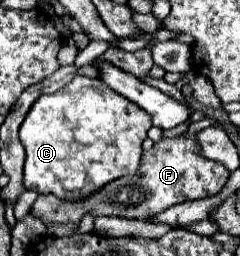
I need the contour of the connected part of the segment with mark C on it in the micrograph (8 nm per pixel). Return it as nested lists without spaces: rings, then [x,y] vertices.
[[[76,75],[68,85],[64,85],[64,89],[40,97],[20,127],[20,141],[26,149],[24,185],[28,189],[38,189],[40,193],[56,193],[56,197],[82,197],[98,191],[100,185],[106,185],[108,181],[134,175],[140,167],[142,141],[150,127],[152,119],[144,109],[108,89],[100,79]]]

